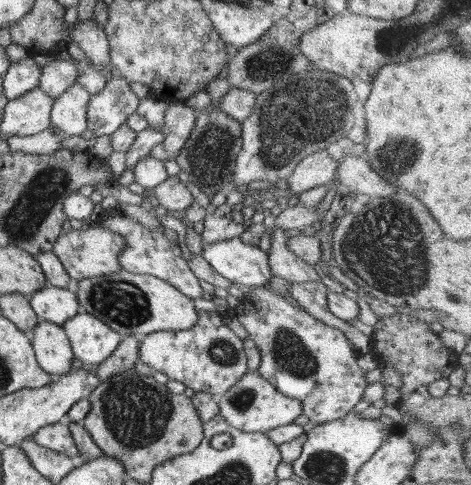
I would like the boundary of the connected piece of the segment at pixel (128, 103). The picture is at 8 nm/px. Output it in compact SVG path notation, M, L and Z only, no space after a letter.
M113 75L103 91L92 95L88 103L87 128L95 137L111 135L138 109L139 98L121 75Z

